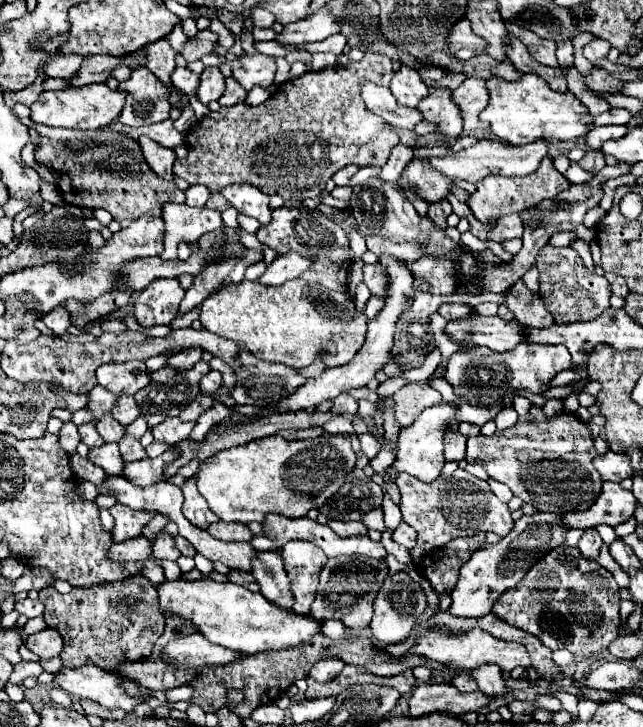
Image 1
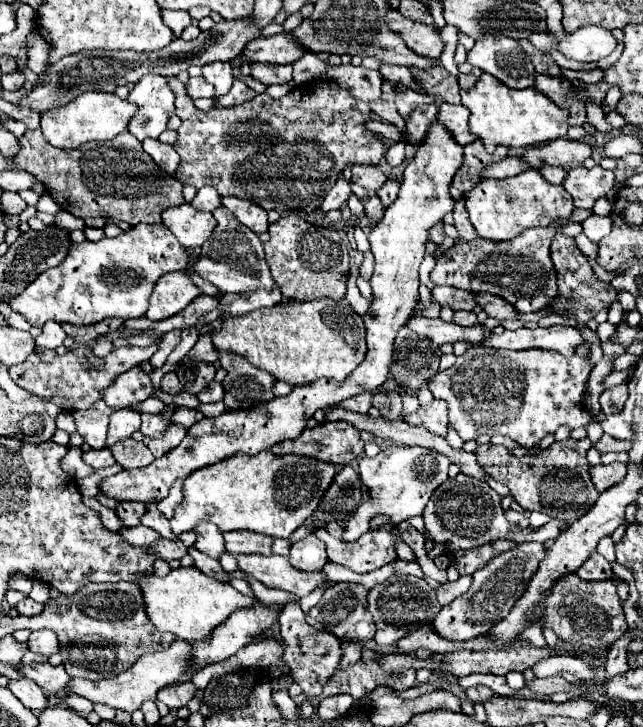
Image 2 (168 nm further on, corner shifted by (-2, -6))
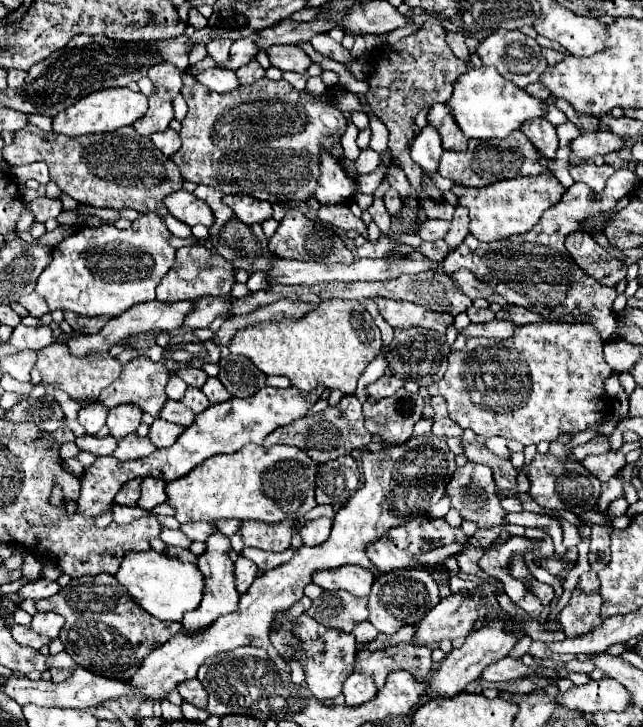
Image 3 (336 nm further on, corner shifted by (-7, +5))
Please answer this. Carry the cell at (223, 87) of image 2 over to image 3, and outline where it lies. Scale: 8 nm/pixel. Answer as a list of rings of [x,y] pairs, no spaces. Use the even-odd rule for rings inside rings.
[[[212,39],[208,43],[208,55],[212,55],[214,61],[220,65],[220,63],[224,63],[228,59],[230,45],[232,45],[230,39]]]

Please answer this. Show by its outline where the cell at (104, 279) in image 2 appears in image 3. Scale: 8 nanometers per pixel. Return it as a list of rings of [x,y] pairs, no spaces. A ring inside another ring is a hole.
[[[148,215],[140,217],[138,221],[134,221],[128,229],[116,229],[114,225],[100,225],[100,227],[82,227],[78,231],[74,231],[72,235],[68,235],[64,241],[60,241],[54,249],[52,249],[52,261],[50,265],[42,271],[42,275],[38,277],[38,283],[36,283],[36,293],[40,293],[46,301],[48,301],[48,307],[50,311],[54,309],[68,309],[68,311],[74,311],[78,315],[110,315],[110,317],[116,317],[118,313],[124,313],[126,309],[130,309],[132,305],[138,305],[138,303],[146,303],[146,301],[154,301],[154,289],[156,285],[162,281],[162,277],[174,267],[174,247],[168,245],[168,229],[164,227],[162,221],[156,221],[156,219],[148,219]]]

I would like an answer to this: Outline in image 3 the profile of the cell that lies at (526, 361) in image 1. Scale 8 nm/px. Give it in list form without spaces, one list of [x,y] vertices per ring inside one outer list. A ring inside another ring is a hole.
[[[532,323],[516,327],[514,335],[504,341],[484,337],[468,339],[462,351],[452,351],[448,357],[446,375],[428,387],[430,395],[442,395],[448,403],[450,419],[462,429],[472,429],[480,437],[516,439],[524,445],[540,441],[554,443],[560,435],[576,435],[602,423],[612,403],[606,395],[604,381],[612,375],[610,365],[602,357],[602,341],[590,325],[582,323]]]

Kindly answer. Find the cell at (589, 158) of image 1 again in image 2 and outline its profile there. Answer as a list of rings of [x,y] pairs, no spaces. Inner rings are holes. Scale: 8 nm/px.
[[[575,166],[569,170],[563,186],[573,196],[577,208],[591,210],[595,200],[605,196],[615,186],[615,174],[611,170],[603,170],[601,166]]]

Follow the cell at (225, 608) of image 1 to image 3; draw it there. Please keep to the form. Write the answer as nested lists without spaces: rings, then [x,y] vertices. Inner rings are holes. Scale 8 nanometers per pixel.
[[[152,549],[126,553],[114,577],[118,579],[120,585],[128,589],[128,595],[134,603],[146,609],[156,619],[180,621],[186,611],[196,609],[202,601],[202,589],[204,589],[202,573],[190,563],[182,563]]]

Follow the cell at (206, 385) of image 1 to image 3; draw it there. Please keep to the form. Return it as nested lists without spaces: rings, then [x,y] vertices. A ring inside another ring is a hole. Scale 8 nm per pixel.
[[[216,377],[208,379],[206,385],[202,387],[202,391],[204,391],[206,397],[210,399],[210,403],[224,403],[224,401],[228,401],[228,399],[232,397],[232,395],[226,391],[226,387],[224,387]]]

